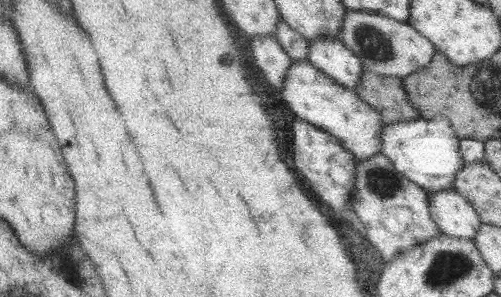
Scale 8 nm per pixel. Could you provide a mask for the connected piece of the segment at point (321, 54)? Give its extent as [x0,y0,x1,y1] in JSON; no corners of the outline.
[308,36,364,89]

